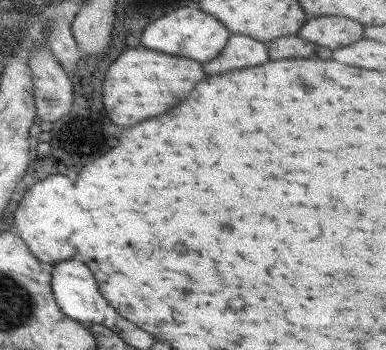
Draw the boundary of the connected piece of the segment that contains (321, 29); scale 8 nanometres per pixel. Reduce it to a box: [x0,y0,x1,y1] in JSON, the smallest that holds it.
[298,17,362,49]

